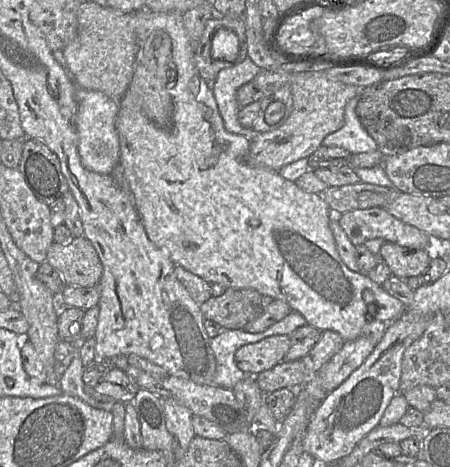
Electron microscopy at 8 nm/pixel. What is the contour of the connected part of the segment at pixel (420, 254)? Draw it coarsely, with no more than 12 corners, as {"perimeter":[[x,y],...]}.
{"perimeter":[[384,241],[378,255],[392,275],[419,277],[431,249],[410,249]]}

